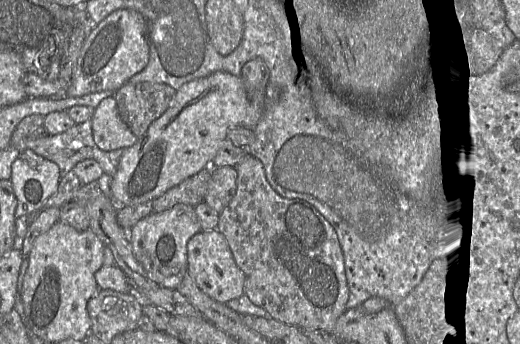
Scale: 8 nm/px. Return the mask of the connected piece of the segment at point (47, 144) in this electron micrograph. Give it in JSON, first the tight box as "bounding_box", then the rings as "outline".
{"bounding_box":[22,118,124,177],"outline":[[[91,118],[79,124],[75,123],[70,129],[59,134],[27,139],[24,141],[22,148],[29,148],[45,159],[55,162],[60,169],[62,177],[71,174],[73,167],[85,159],[94,159],[100,164],[105,174],[113,176],[116,173],[120,158],[124,152],[122,148],[104,151],[96,145],[93,139]]]}

